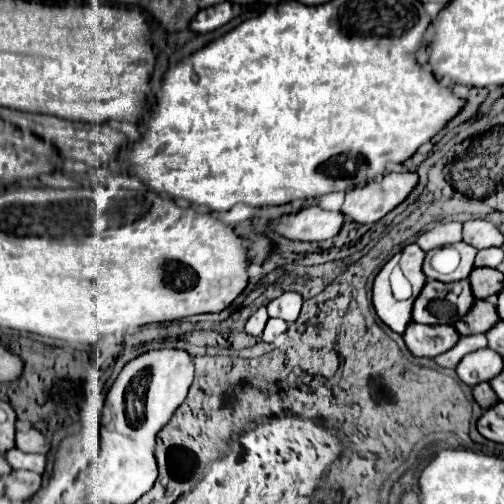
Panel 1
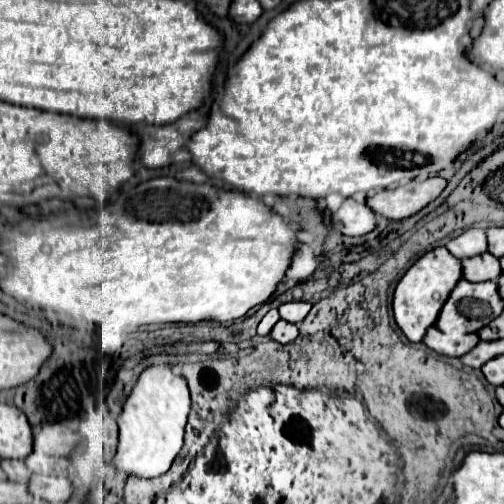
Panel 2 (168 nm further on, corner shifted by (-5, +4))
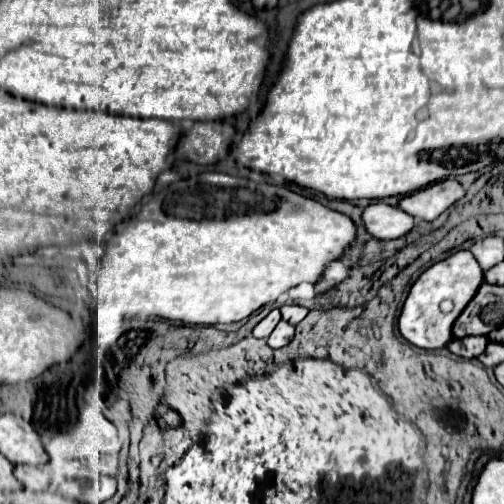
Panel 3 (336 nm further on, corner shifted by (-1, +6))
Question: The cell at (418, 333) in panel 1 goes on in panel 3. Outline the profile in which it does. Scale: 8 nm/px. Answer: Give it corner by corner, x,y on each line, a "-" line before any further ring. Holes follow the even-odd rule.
466,336
466,338
454,338
454,342
450,342
446,348
460,356
460,358
476,358
478,354
484,352
488,344
488,338
486,336

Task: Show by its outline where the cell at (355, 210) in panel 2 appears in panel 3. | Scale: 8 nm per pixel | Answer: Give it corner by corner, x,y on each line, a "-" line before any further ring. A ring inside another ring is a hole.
384,202
366,206
362,210
362,222
370,236
382,238
382,240
400,238
406,232
410,232
416,224
416,220
410,214
402,212
396,206
388,206

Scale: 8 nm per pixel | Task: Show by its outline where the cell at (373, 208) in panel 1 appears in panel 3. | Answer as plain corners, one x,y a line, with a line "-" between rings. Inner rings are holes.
438,180
432,186
420,188
412,194
406,194
398,208
402,208
406,214
412,214
416,220
434,220
444,210
448,210
456,200
464,196
464,188
456,180

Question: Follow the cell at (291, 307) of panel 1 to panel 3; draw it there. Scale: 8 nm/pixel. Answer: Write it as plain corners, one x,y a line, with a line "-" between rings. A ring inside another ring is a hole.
282,306
280,312
282,312
282,320
286,320
288,324
294,326
308,314
308,308
304,308
304,306

